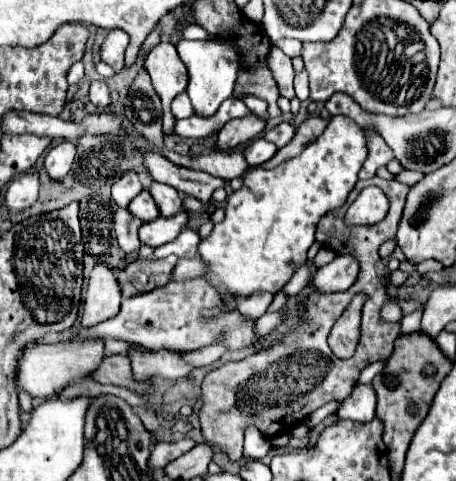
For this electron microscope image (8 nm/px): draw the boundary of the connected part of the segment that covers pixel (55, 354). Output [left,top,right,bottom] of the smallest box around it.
[17,341,105,397]

